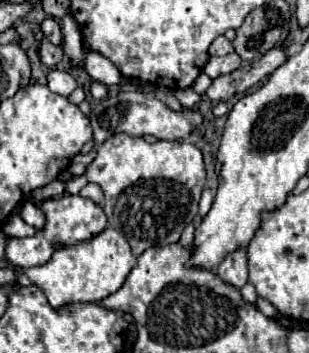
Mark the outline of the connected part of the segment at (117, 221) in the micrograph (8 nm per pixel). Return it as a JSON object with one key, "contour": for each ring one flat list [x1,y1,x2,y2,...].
{"contour":[[118,133,98,145,86,179,104,189,108,225,120,231,138,257,150,247,176,243,188,223,198,217,198,201,206,181,202,153,184,141,146,143,142,137]]}

